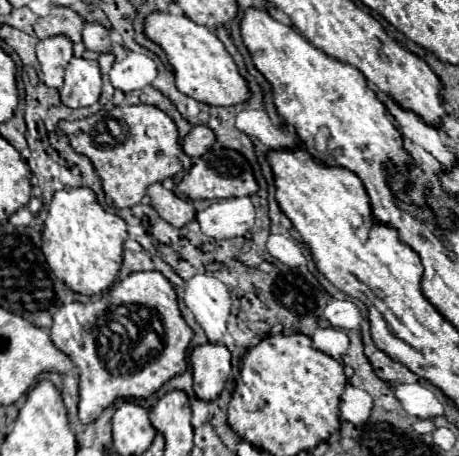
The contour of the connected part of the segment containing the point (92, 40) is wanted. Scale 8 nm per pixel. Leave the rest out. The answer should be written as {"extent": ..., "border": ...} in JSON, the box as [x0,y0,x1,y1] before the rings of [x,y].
{"extent":[82,23,112,53],"border":[[[86,23],[82,31],[82,41],[88,51],[96,51],[96,53],[110,53],[112,47],[110,33],[100,23]]]}

